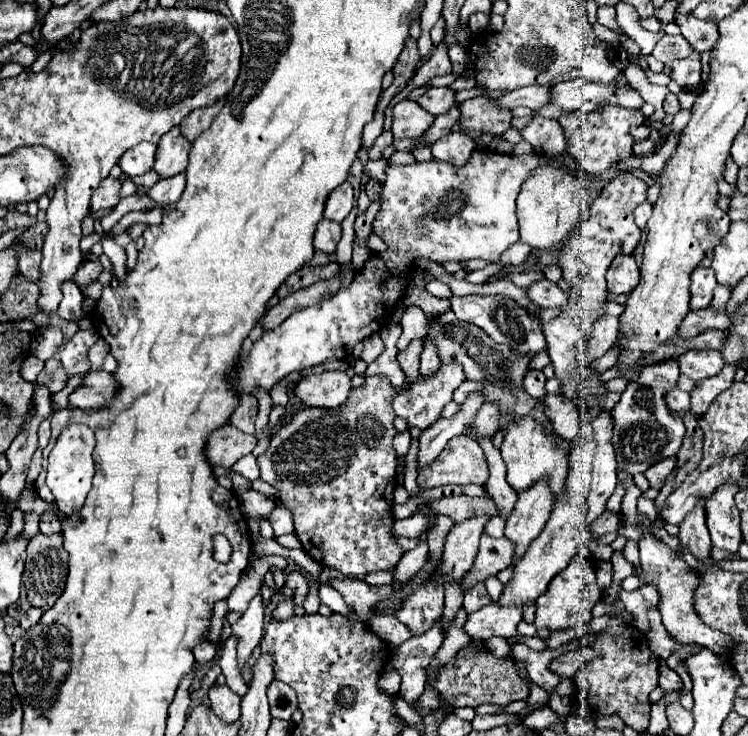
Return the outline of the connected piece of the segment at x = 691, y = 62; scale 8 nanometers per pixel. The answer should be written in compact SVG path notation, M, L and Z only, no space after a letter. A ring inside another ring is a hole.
M691 53L687 59L675 61L669 69L669 77L679 83L685 89L693 89L701 85L701 61L699 61L699 53Z

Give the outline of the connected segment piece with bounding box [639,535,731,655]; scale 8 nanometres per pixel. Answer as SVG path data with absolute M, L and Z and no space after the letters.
M645 535L639 541L639 551L641 551L641 555L639 555L641 571L645 575L645 581L651 583L653 587L657 587L657 591L659 591L659 597L661 597L659 599L659 611L663 615L663 625L665 625L667 633L679 643L681 641L697 643L697 645L713 649L719 655L729 653L729 649L731 649L729 637L725 637L723 633L707 627L697 617L697 613L693 613L693 589L697 585L697 573L685 561L681 561L671 547L667 547L663 541L659 541L651 535Z

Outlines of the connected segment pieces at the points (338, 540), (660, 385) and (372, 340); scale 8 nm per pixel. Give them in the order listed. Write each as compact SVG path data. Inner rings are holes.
M373 375L373 377L365 377L365 383L357 389L351 389L347 401L337 407L337 409L321 409L321 407L303 407L295 419L281 427L273 437L271 437L271 443L269 443L269 449L257 457L257 463L261 467L261 479L267 481L275 491L277 491L277 497L279 497L279 503L289 509L295 517L295 535L299 537L299 541L303 543L303 549L321 565L327 565L327 567L333 567L337 571L341 571L345 577L365 577L367 573L371 571L383 571L383 569L393 569L403 551L397 547L397 543L393 541L393 533L391 533L391 525L393 525L393 515L391 515L391 505L393 505L393 489L395 489L395 469L397 469L397 455L395 455L395 449L391 445L393 437L395 437L395 413L393 413L393 407L391 407L391 399L397 395L397 389L389 385L389 381L383 377L383 375Z
M665 359L641 369L639 379L627 383L627 389L621 393L619 403L611 409L613 421L613 447L617 461L627 461L627 471L631 475L645 473L655 461L677 455L681 439L685 433L683 417L671 411L665 403L665 395L677 385L679 379L679 361Z
M373 333L373 335L369 335L363 341L363 355L361 355L361 359L371 363L377 355L381 355L381 351L383 351L383 341L381 341L381 337L377 333Z

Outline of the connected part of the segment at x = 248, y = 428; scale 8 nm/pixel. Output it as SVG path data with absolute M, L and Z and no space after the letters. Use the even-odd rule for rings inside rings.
M241 397L229 423L243 433L255 435L255 417L257 417L257 399Z

